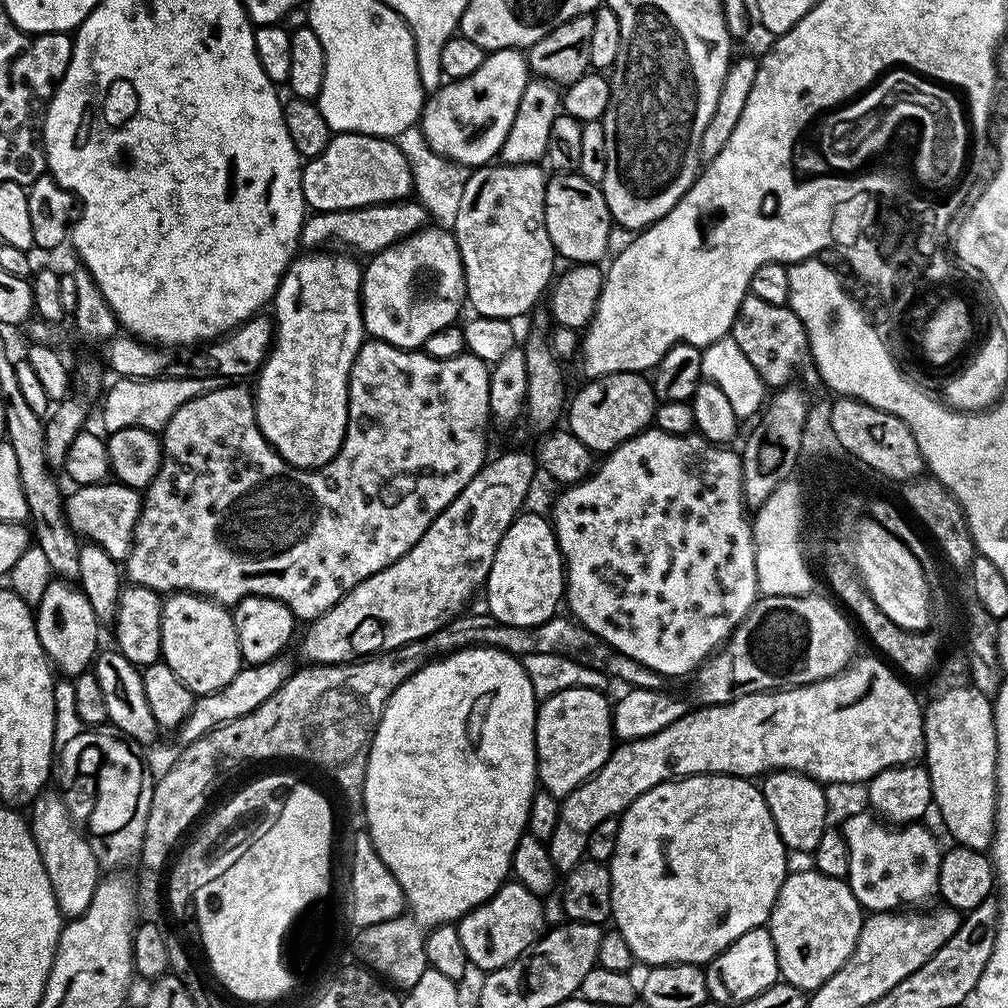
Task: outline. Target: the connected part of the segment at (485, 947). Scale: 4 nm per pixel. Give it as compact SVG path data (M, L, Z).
M506 882L490 899L467 912L456 924L456 929L469 965L487 974L519 960L546 931L544 908L540 904L543 904L541 897L526 890L526 886Z

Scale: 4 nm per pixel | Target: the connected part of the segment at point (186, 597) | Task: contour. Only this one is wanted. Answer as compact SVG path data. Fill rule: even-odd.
M174 592L163 597L162 646L163 663L178 674L181 682L196 696L222 690L242 667L238 650L238 634L234 634L232 613L225 605L192 592Z

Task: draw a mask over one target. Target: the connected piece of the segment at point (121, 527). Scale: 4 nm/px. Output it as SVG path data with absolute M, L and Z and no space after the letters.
M119 482L81 484L71 490L73 492L67 493L64 502L64 512L73 532L87 543L102 546L110 558L118 562L127 560L132 549L136 519L140 517L141 493Z

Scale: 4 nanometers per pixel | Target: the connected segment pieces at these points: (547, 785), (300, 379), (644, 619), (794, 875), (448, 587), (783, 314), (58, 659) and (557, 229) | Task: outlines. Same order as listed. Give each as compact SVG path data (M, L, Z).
M571 688L546 698L536 710L536 775L543 791L561 798L570 795L606 763L614 747L613 705L599 688Z
M297 255L284 272L274 297L276 339L254 380L256 421L285 465L293 468L320 468L338 454L348 425L348 375L360 345L366 339L364 310L360 306L362 264L351 255Z
M649 427L647 430L640 432L636 436L631 436L626 442L622 442L618 447L612 449L597 463L593 472L587 476L586 479L580 481L578 484L565 487L564 492L556 500L556 505L550 511L550 519L553 528L556 529L556 541L560 547L560 554L564 558L564 566L566 569L566 608L570 613L571 619L575 620L577 624L581 624L586 630L590 630L600 640L605 640L606 643L614 650L618 650L622 654L626 654L626 658L634 658L634 662L642 662L642 666L646 666L655 672L661 672L666 678L672 676L684 676L695 673L696 669L717 651L723 645L724 641L732 635L733 628L742 622L742 618L746 616L748 611L754 606L754 602L758 599L758 589L756 587L756 567L754 566L754 538L752 537L752 520L750 519L749 509L744 502L744 491L742 490L742 462L740 461L740 452L728 446L721 446L712 444L709 440L705 440L699 434L689 434L686 436L679 436L678 434L666 434L656 427Z
M815 870L789 871L778 890L778 898L774 902L772 913L768 915L766 925L774 942L783 983L792 984L803 990L805 994L811 994L818 986L822 986L822 982L826 982L826 978L838 974L838 970L844 965L846 958L850 958L858 942L858 934L864 925L865 915L865 909L860 907L858 898L852 893L852 887L847 879L827 876Z
M504 452L497 460L489 459L483 468L466 482L462 494L432 520L422 538L402 558L378 574L358 582L330 611L311 621L300 640L300 652L309 665L327 664L339 666L353 663L357 658L375 656L395 648L406 646L415 640L426 638L440 628L447 628L451 620L465 611L468 599L485 587L490 566L494 562L494 550L502 542L502 534L520 515L532 488L532 479L538 476L538 460L528 452Z
M751 294L745 296L740 304L730 340L739 355L750 358L750 366L758 370L765 385L772 390L785 387L791 381L788 379L810 360L808 335L798 314L785 305L772 305Z
M53 579L46 586L46 594L42 594L40 603L35 605L36 629L38 642L42 642L42 650L48 656L48 663L64 678L75 678L93 667L98 655L100 631L102 625L94 614L94 606L90 606L90 598L75 583Z
M576 172L549 175L544 213L546 234L550 234L557 257L564 259L565 256L572 264L594 264L609 255L608 239L612 236L614 221L601 185L590 183Z

